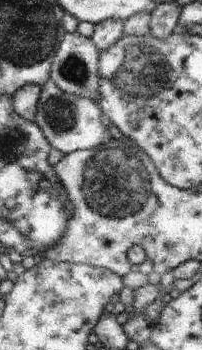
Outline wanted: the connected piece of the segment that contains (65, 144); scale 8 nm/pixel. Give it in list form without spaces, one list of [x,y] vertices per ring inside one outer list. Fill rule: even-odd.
[[[52,78],[42,88],[35,122],[42,128],[53,147],[64,156],[78,150],[94,150],[110,141],[107,125],[102,123],[103,111],[100,102],[94,98],[84,98],[65,92]]]

